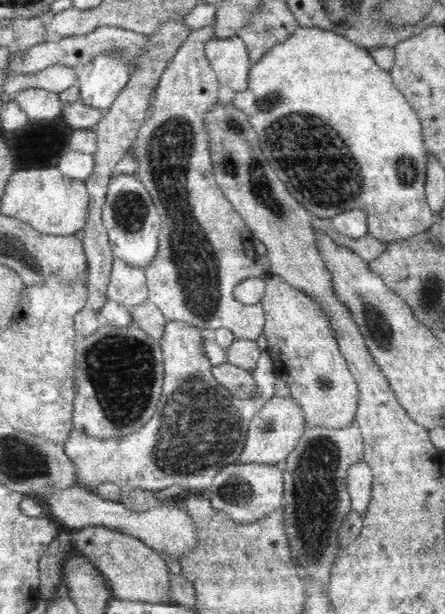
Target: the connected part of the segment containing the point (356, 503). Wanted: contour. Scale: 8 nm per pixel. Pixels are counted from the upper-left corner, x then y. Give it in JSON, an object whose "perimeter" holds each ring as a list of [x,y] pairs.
{"perimeter":[[[354,463],[351,469],[348,469],[345,480],[351,498],[351,508],[362,516],[368,508],[370,494],[372,494],[372,470],[370,468],[368,463]]]}

